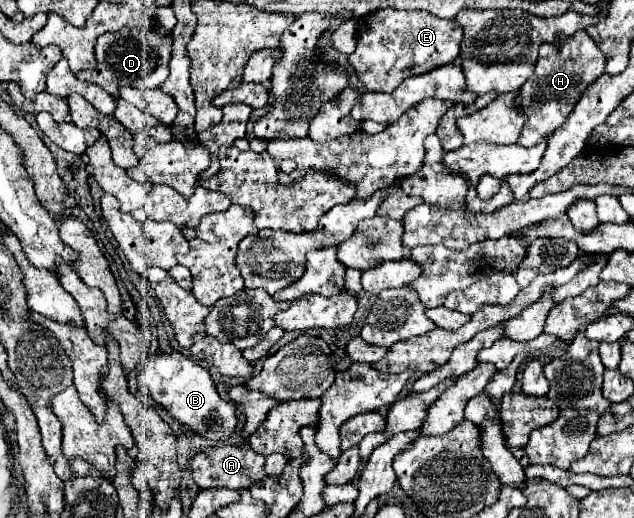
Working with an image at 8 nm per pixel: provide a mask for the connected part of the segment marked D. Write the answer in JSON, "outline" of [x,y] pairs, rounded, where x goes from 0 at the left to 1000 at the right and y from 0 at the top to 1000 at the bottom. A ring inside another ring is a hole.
{"outline":[[[256,48],[246,52],[196,52],[183,64],[167,64],[155,71],[151,83],[151,133],[129,137],[120,149],[132,156],[145,156],[167,172],[177,187],[186,187],[186,172],[192,164],[218,168],[218,172],[246,172],[265,149],[265,118],[271,98],[271,64]]]}

